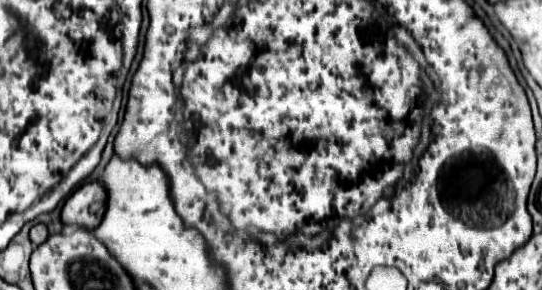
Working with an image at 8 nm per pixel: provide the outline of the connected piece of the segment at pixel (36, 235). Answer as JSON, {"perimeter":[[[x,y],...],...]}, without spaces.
{"perimeter":[[[36,223],[32,229],[30,229],[30,239],[34,245],[40,245],[48,239],[48,229],[44,223]]]}

